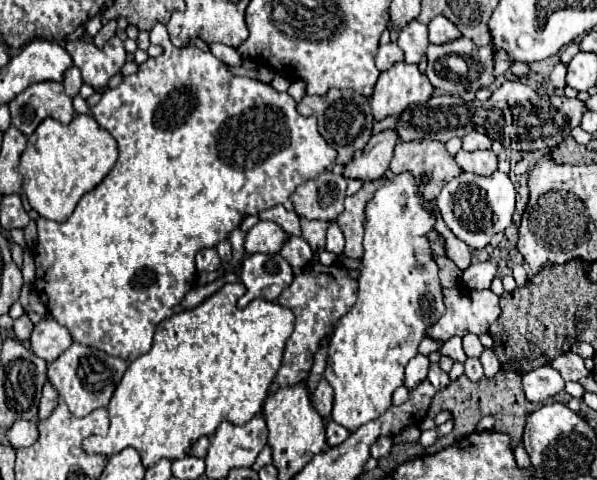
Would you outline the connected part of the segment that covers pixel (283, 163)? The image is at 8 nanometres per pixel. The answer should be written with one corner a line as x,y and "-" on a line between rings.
157,23
149,32
150,41
162,41
163,54
157,58
149,58
145,64
139,66
139,70
131,76
127,76
121,86
117,88
107,88
95,108
89,108
87,102
81,96
73,98
73,108
81,114
93,114
95,120
105,128
107,132
113,134
119,146
119,158
111,172
103,178
101,184
97,184
93,190
89,190
77,204
75,212
65,220
65,222
53,222
47,218
37,220
37,234
41,234
41,246
39,246
39,236
33,248
33,258
35,258
35,290
39,294
41,304
47,308
47,312
63,324
73,342
83,344
83,346
93,346
109,356
117,356
125,362
133,362
145,352
149,352
151,342
153,342
153,332
159,322
167,320
173,316
173,308
183,300
183,296
193,288
197,268
195,268
195,254
203,248
217,246
221,240
229,236
233,228
239,228
243,218
247,216
257,216
259,212
273,208
277,204
283,204
287,210
291,210
291,200
289,196
295,192
297,186
305,184
307,180
313,180
315,176
327,172
333,168
337,152
323,140
323,136
317,130
317,120
315,116
301,116
297,112
297,102
287,94
287,92
277,92
271,86
253,80
253,78
243,78
243,76
233,76
227,66
215,58
211,52
203,52
197,46
185,46
177,48
170,41
166,26

